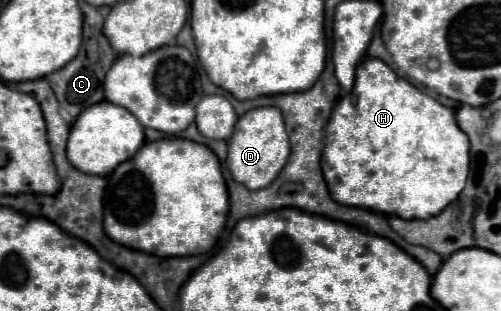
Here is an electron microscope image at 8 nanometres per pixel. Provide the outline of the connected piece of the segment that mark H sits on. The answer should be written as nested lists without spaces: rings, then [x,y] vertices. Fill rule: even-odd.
[[[364,59],[356,69],[352,95],[342,97],[328,121],[322,151],[322,171],[332,199],[400,219],[430,219],[458,199],[466,185],[470,165],[470,139],[458,127],[454,111],[398,77],[384,61]]]

